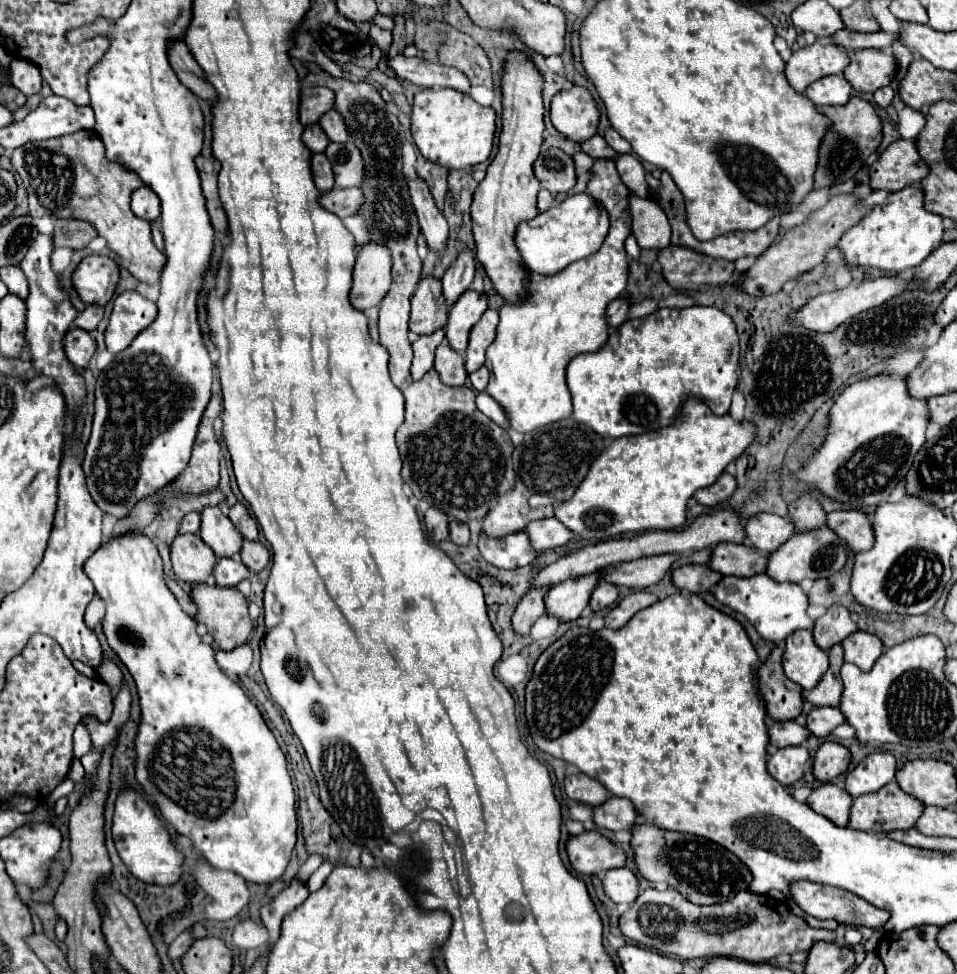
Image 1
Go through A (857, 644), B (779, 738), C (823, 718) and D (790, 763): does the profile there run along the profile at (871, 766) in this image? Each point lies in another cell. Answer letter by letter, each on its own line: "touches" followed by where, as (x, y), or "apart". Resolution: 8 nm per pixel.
A: apart
B: apart
C: apart
D: apart

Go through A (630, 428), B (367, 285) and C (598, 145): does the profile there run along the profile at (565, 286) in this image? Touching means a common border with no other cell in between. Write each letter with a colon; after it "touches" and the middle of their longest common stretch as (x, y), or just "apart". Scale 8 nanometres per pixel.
A: touches (569, 362)
B: apart
C: touches (604, 158)

